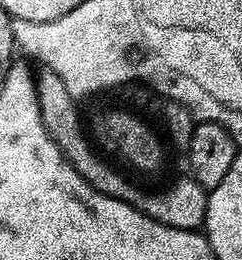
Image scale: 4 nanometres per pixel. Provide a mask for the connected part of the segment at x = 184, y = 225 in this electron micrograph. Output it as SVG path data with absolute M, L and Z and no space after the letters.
M48 70L41 72L40 76L34 77L35 97L39 103L45 130L51 140L57 142L61 154L65 154L73 170L77 170L77 174L81 174L81 178L85 178L85 182L89 182L93 190L109 198L126 200L134 208L140 208L149 218L165 226L173 226L177 230L199 232L206 225L208 189L202 188L194 178L186 178L187 180L177 181L172 188L167 188L164 192L142 192L137 185L131 184L129 177L122 176L109 161L102 160L95 153L94 146L87 141L87 136L83 133L83 124L79 121L78 110L75 109L76 101L72 99L61 78Z

